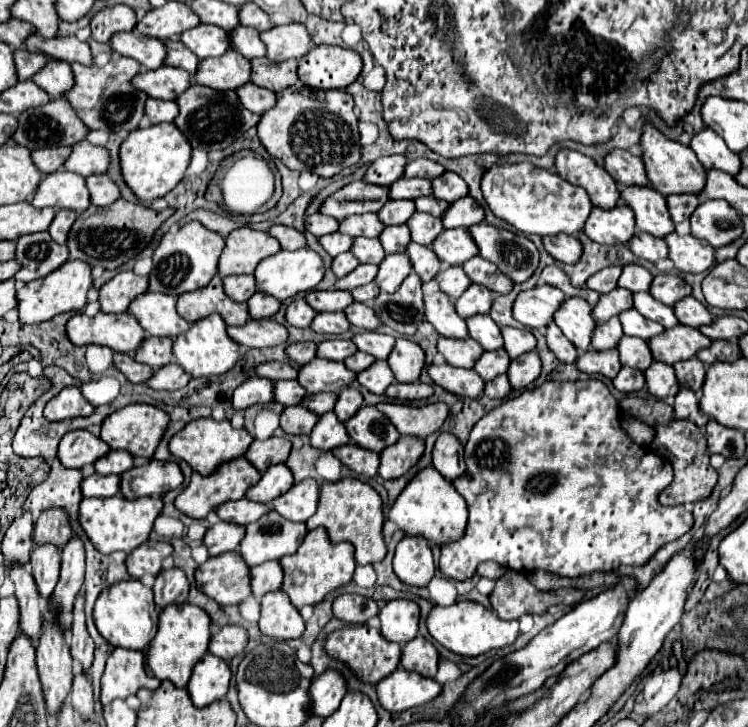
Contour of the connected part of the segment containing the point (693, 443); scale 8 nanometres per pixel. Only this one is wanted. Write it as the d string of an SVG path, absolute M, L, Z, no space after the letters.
M625 397L621 401L621 409L627 415L639 419L641 423L651 425L657 431L655 441L651 443L651 451L669 459L673 469L675 469L675 479L665 491L661 491L659 503L661 505L683 505L683 503L695 503L695 501L707 499L711 495L715 483L717 483L717 471L709 463L707 439L701 433L701 429L691 421L675 419L673 413L671 413L671 407L667 407L663 401Z

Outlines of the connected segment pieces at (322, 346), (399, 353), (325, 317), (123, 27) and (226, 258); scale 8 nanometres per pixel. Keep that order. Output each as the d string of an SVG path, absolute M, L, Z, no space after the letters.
M331 339L317 345L317 357L331 359L331 361L345 361L355 351L357 347L353 345L353 341L345 341L345 339Z
M399 337L387 363L399 383L415 383L425 367L425 351L417 343Z
M319 313L311 325L313 331L317 333L331 333L331 335L339 335L349 331L351 323L345 317L345 313Z
M115 5L115 7L103 9L91 19L93 39L99 43L109 43L115 33L133 31L135 25L137 25L135 11L127 5Z
M249 227L235 229L225 243L223 255L219 259L219 275L251 275L255 267L281 251L281 245L275 237L263 231L253 231Z

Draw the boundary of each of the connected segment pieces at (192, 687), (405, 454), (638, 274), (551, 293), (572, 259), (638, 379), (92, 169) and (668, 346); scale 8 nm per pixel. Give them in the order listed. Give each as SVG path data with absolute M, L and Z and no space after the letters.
M205 653L201 661L195 663L191 679L187 683L189 697L195 707L205 707L213 701L225 699L231 681L229 665L211 653Z
M403 435L401 443L397 443L397 447L389 447L389 451L381 453L379 475L383 479L403 477L413 465L419 463L419 459L423 457L423 451L425 451L425 445L421 439Z
M625 265L621 279L619 279L619 287L629 289L631 293L649 291L651 281L653 281L653 275L647 269L643 269L641 265Z
M549 285L521 291L513 305L513 317L525 327L545 329L553 321L553 315L563 301L565 301L563 291L557 291L555 287Z
M557 235L557 239L543 237L543 245L555 261L561 261L567 265L577 263L581 259L581 253L583 253L581 241L573 235Z
M621 367L617 379L613 379L613 385L621 393L637 393L645 387L645 377L641 371L633 371L633 367Z
M81 141L73 145L73 153L65 161L65 169L89 177L95 173L107 173L109 161L109 151L105 147L95 147L89 141Z
M677 325L667 329L665 335L657 335L657 339L649 339L649 349L655 361L675 365L679 361L687 361L697 355L697 351L711 345L711 339L701 335L701 331L685 325Z

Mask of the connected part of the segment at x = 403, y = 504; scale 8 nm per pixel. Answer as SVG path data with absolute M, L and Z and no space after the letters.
M427 467L419 471L411 483L403 489L397 497L395 505L389 511L389 519L405 533L405 535L419 535L427 541L443 547L451 541L459 541L465 535L467 525L467 505L465 499L455 491L451 481L439 475L435 467Z

